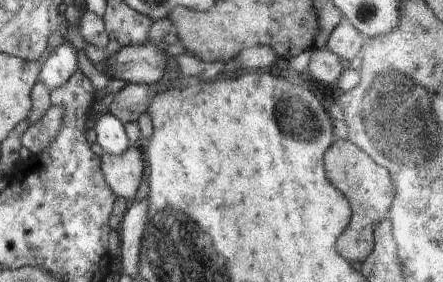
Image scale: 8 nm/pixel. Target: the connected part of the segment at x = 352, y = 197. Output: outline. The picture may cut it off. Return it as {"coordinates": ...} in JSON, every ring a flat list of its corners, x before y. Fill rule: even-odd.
{"coordinates":[[337,138,335,144,325,154,325,170,329,182,339,188,345,196,349,196,349,204,353,210,353,218,349,228,337,240,337,252,353,262,365,260,373,252,373,230,379,220,387,218,395,194,395,187,389,171,382,166,377,166,363,150,359,150,354,142]]}

